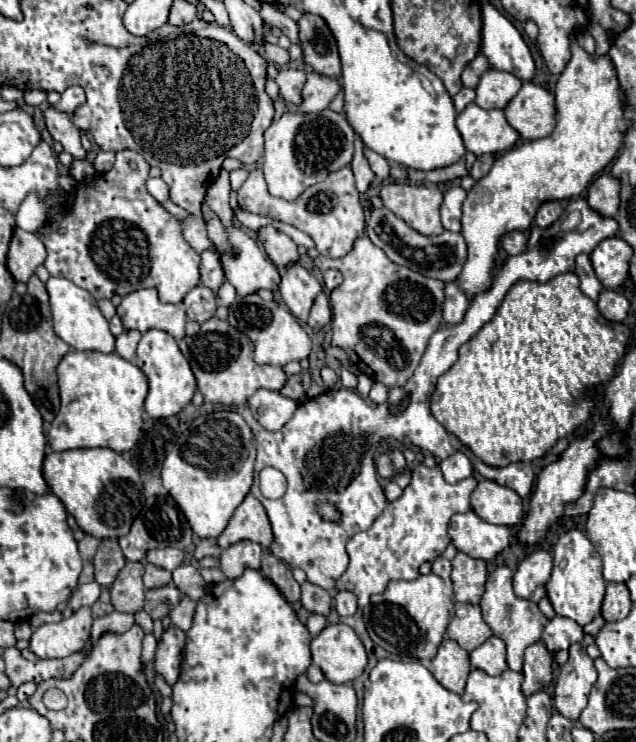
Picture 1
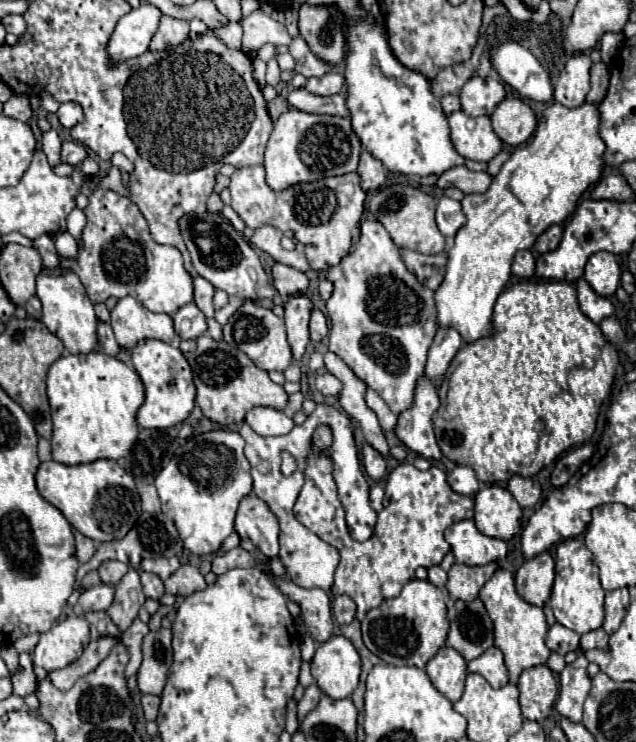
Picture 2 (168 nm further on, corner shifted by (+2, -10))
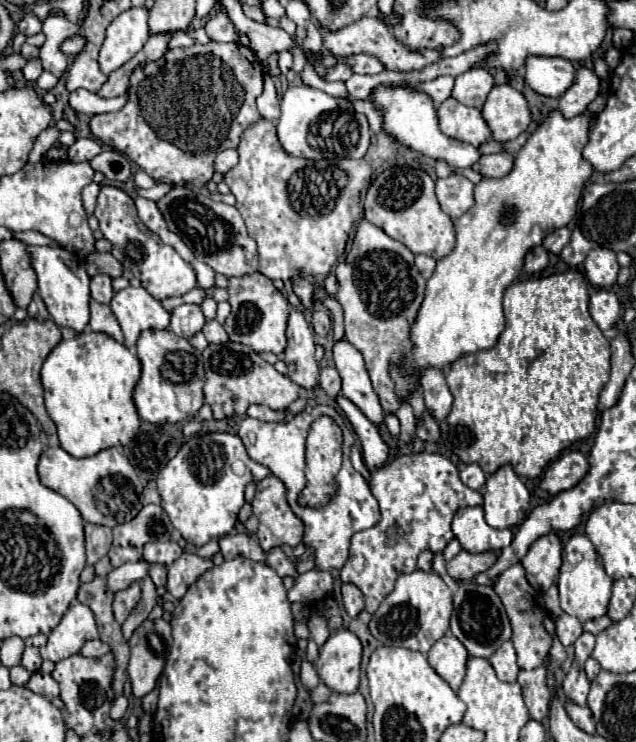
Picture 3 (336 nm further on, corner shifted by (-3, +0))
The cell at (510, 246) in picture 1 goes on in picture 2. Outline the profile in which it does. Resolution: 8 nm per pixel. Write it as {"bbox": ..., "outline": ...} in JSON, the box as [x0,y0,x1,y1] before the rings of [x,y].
{"bbox":[512,250,534,278],"outline":[[[520,250],[514,256],[514,264],[512,264],[512,272],[520,278],[530,278],[534,276],[534,254],[530,258],[530,250]]]}

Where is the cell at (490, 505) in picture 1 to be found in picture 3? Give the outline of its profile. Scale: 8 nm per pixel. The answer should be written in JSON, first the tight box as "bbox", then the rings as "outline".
{"bbox":[483,466,529,530],"outline":[[[503,466],[487,478],[483,510],[485,520],[491,528],[503,530],[519,526],[529,512],[529,502],[529,490],[511,466]]]}

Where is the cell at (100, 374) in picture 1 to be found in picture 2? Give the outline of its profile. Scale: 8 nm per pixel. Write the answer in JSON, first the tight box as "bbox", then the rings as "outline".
{"bbox":[46,350,144,466],"outline":[[[102,350],[90,352],[90,354],[64,354],[58,358],[48,374],[46,374],[46,392],[52,412],[52,458],[60,464],[76,466],[76,464],[88,464],[100,458],[118,460],[124,458],[136,438],[138,438],[138,424],[136,424],[136,412],[144,402],[144,386],[140,376],[134,368],[126,366],[122,360],[104,354]]]}

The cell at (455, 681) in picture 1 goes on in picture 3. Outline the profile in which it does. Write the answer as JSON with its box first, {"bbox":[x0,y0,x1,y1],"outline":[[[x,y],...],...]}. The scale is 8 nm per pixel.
{"bbox":[427,634,469,692],"outline":[[[447,634],[431,646],[427,658],[433,670],[457,692],[465,680],[465,668],[469,658],[467,648],[455,636]]]}

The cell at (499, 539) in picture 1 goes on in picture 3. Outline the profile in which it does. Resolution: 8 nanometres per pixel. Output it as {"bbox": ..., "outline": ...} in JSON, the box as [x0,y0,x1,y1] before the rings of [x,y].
{"bbox":[453,508,511,554],"outline":[[[461,508],[453,518],[453,534],[461,542],[463,550],[481,554],[489,550],[501,550],[511,544],[511,530],[495,530],[483,518],[483,508]]]}

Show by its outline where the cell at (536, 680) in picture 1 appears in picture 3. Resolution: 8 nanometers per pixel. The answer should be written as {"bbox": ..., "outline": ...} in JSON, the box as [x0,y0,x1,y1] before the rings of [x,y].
{"bbox":[517,666,551,722],"outline":[[[539,666],[533,670],[521,670],[517,678],[517,682],[523,688],[523,698],[529,708],[529,714],[533,720],[539,722],[545,722],[551,704],[551,690],[547,686],[547,676],[549,676],[549,668]]]}

